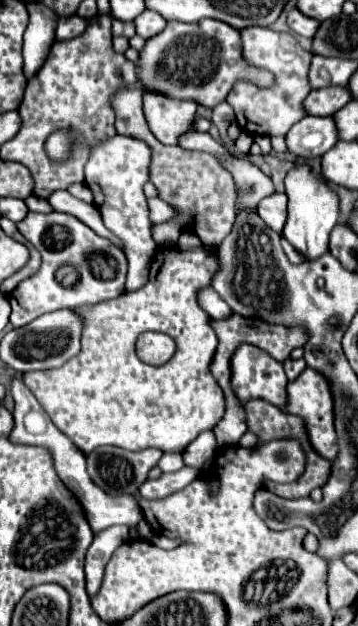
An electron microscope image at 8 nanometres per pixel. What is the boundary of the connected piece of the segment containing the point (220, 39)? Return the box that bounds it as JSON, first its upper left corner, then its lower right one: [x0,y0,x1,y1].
[138,19,260,109]

